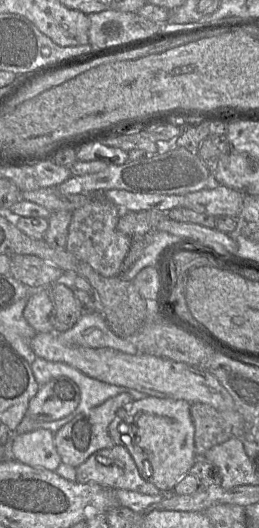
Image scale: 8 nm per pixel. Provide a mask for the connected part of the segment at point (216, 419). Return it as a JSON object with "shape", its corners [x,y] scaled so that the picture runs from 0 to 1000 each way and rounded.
{"shape":[[[734,763],[734,786],[753,811],[753,858],[764,867],[819,847],[903,828],[900,813],[853,782],[792,763]]]}

